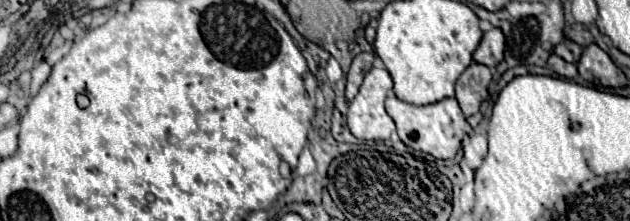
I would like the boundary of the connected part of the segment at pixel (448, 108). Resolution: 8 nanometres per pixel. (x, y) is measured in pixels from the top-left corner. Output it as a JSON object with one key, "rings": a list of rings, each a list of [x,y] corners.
{"rings":[[[389,92],[385,108],[397,126],[397,134],[399,134],[401,142],[407,148],[413,148],[413,150],[419,150],[419,152],[431,154],[433,158],[443,158],[443,160],[455,158],[455,154],[459,152],[461,138],[457,136],[459,132],[453,126],[453,116],[457,112],[461,112],[461,108],[459,108],[455,98],[445,98],[445,100],[439,100],[435,104],[427,104],[427,106],[415,106],[415,104],[401,102],[399,98],[395,98],[393,92]]]}

